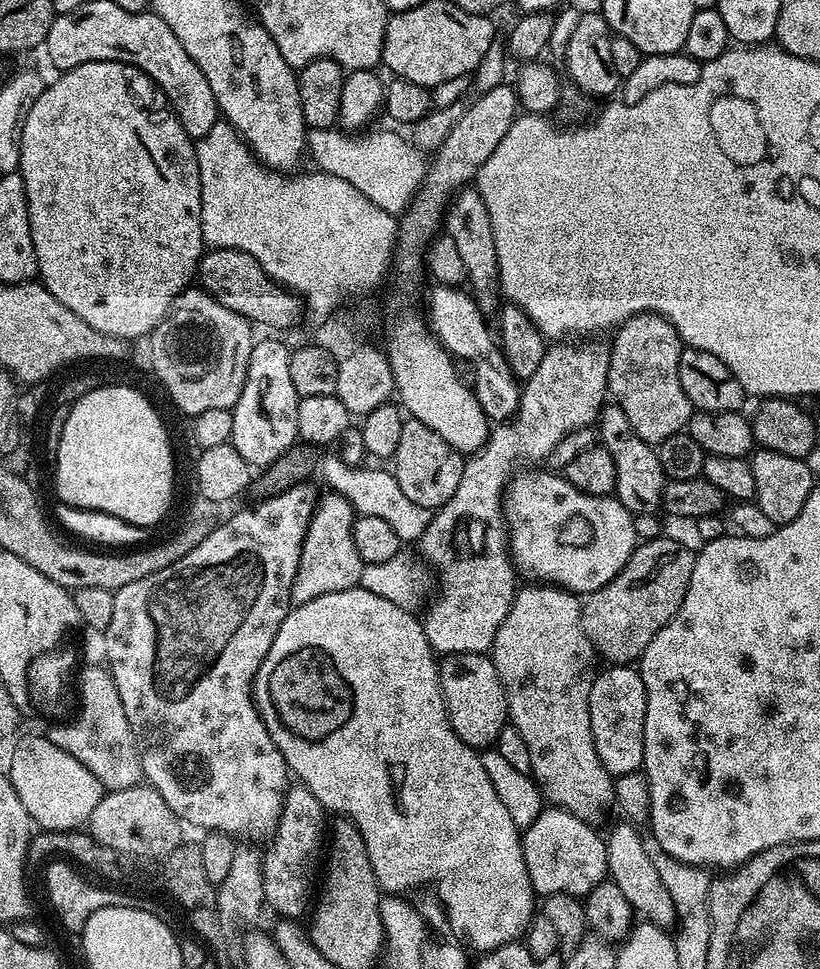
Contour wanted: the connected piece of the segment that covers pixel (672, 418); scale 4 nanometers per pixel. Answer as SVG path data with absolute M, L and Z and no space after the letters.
M639 312L615 332L616 337L610 340L608 390L630 426L634 426L634 434L655 446L670 438L670 434L685 431L694 409L686 390L682 390L682 382L678 382L678 362L685 345L676 328L655 312Z

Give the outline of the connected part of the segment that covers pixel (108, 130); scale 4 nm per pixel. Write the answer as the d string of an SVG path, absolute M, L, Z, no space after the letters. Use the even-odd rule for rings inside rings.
M99 60L86 62L82 66L74 66L61 71L56 81L45 87L44 93L30 106L26 114L26 122L22 126L20 139L19 174L26 186L26 202L30 218L30 238L34 242L34 254L38 258L38 280L44 285L62 306L74 310L82 322L94 326L107 336L117 336L123 340L135 341L135 336L147 337L162 323L172 303L180 293L197 279L200 258L206 251L202 234L202 186L196 146L192 139L182 130L175 115L168 114L163 120L160 116L151 116L144 108L139 108L128 93L128 80L124 77L125 65L117 60Z

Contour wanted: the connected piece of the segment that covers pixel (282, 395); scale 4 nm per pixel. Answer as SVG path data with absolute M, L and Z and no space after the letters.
M257 339L250 350L250 362L246 370L246 382L238 402L231 408L234 414L234 430L230 443L246 462L253 466L267 466L281 456L298 440L298 406L300 396L290 379L289 345L280 340Z

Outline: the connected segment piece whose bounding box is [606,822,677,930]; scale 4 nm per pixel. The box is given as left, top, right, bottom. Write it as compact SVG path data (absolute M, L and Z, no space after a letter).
M627 822L607 833L608 846L608 876L612 883L622 890L626 902L630 902L633 913L643 918L647 923L657 924L659 928L668 930L677 923L674 902L670 899L670 890L662 886L662 878L658 878L658 866L652 861L653 853L644 849L644 840L639 836L637 829Z

